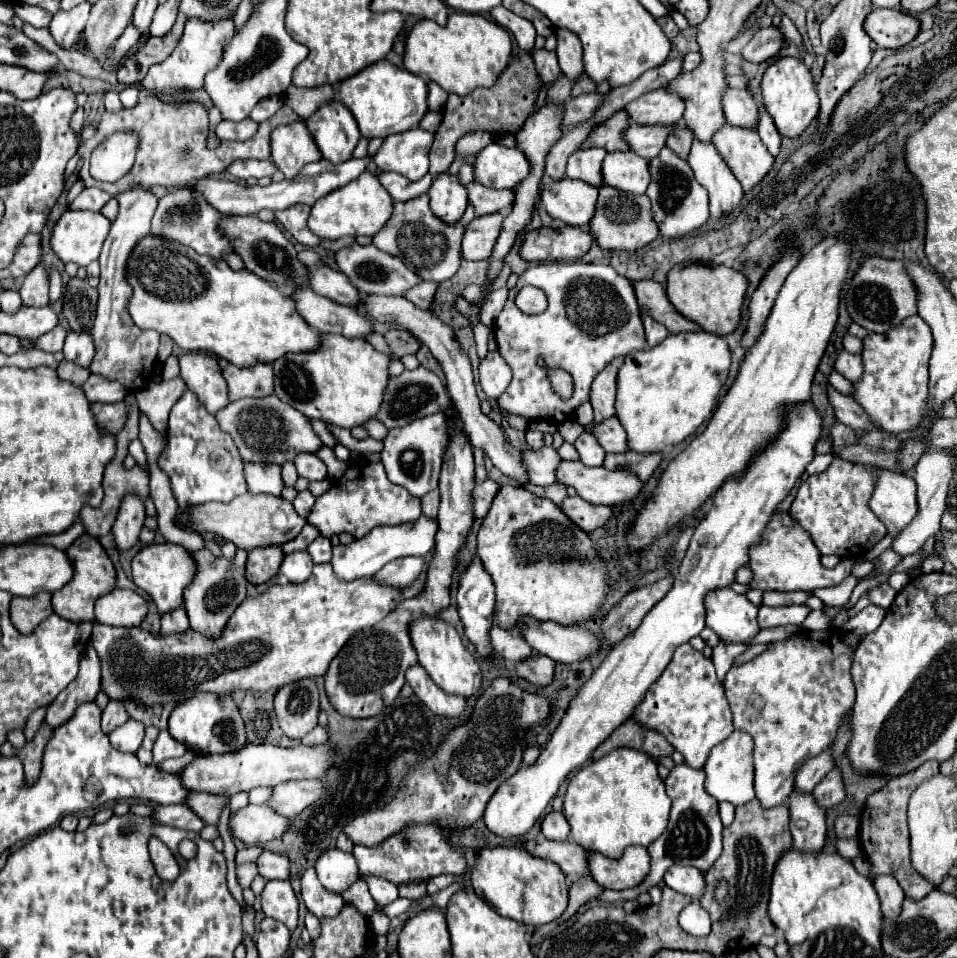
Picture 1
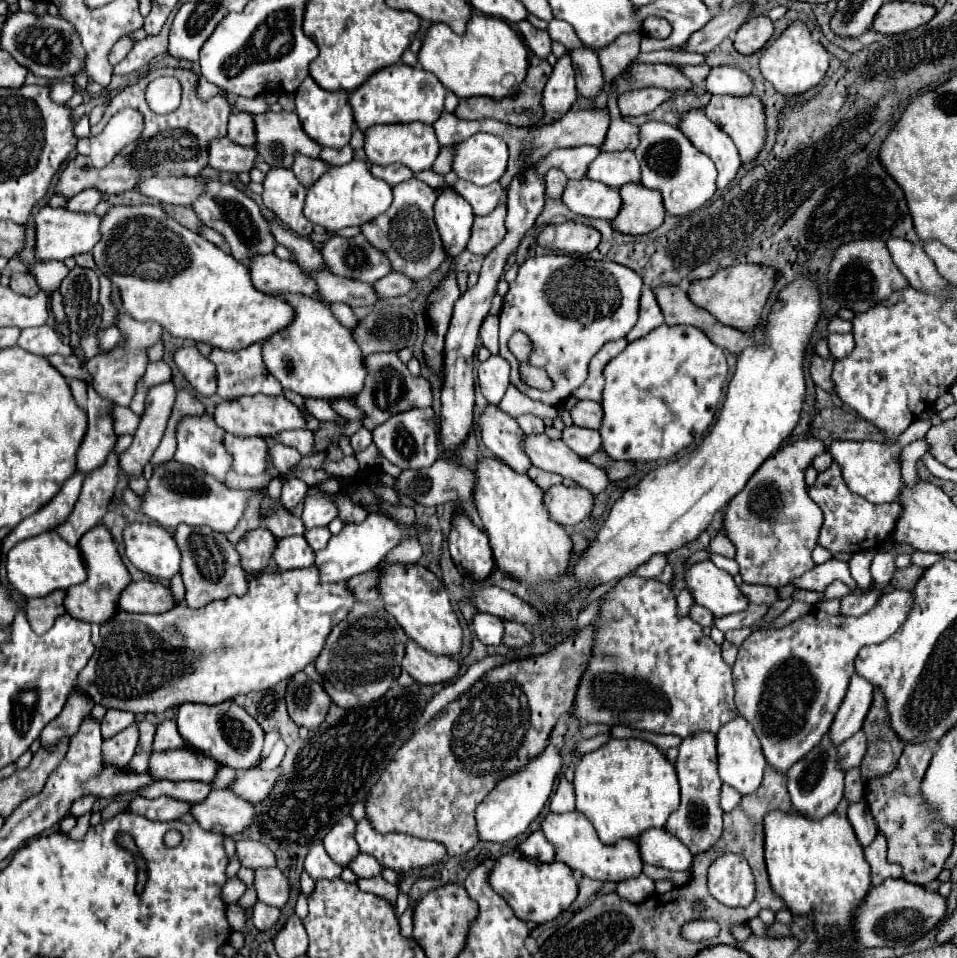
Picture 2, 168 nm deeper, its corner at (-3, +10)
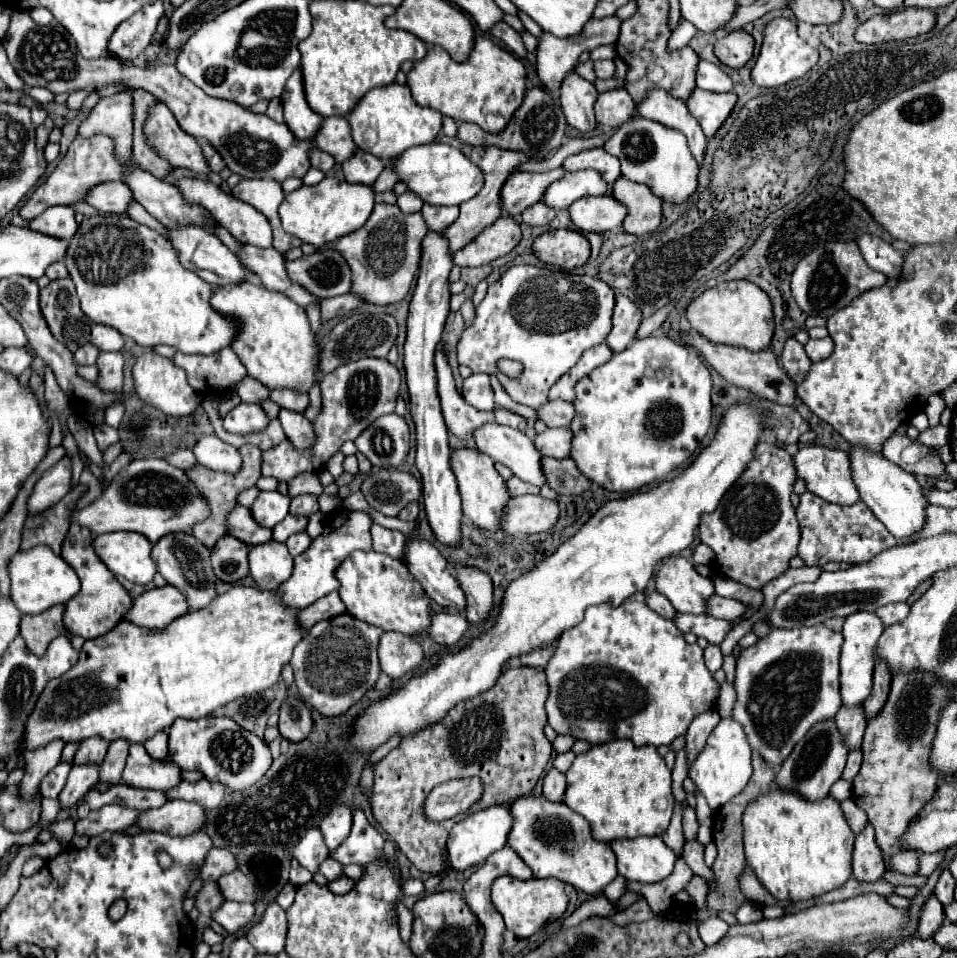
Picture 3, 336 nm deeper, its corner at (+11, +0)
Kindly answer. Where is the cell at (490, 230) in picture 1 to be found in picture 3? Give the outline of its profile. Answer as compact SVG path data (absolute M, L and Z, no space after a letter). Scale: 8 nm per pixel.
M500 216L470 244L456 252L456 266L482 266L508 254L520 242L520 226L512 216Z

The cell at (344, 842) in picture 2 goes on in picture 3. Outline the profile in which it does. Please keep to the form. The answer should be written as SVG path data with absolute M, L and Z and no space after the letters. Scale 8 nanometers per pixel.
M334 808L320 824L320 832L324 836L324 844L330 852L334 852L350 834L352 826L352 810L350 808Z

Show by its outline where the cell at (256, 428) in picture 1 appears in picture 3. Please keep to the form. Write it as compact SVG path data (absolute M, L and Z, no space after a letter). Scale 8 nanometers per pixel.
M238 404L224 416L224 430L232 434L252 434L262 432L270 424L268 414L260 404Z

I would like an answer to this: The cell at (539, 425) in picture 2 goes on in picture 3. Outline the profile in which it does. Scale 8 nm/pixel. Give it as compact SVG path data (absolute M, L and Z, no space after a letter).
M494 408L494 414L496 414L496 422L498 424L506 424L506 426L510 426L510 428L516 428L516 430L520 430L520 432L526 432L526 420L522 418L522 416L518 416L518 414L514 414L514 412L508 412L508 410L504 410L504 408Z

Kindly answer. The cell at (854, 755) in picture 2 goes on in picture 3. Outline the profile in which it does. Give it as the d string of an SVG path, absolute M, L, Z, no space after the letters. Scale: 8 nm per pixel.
M858 706L854 712L846 712L846 708L840 708L834 720L836 720L836 726L840 730L840 736L842 736L844 744L846 744L846 748L850 752L860 750L864 728L866 728L862 706Z

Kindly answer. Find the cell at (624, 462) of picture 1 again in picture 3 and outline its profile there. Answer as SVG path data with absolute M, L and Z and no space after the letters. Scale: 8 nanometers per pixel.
M542 458L542 468L546 472L548 486L558 494L584 494L592 486L592 482L578 470L572 458Z

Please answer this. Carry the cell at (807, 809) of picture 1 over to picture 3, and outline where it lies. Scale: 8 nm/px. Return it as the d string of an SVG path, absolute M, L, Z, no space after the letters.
M826 720L822 724L814 724L810 732L794 746L794 752L784 760L778 776L776 776L776 788L794 792L802 796L804 800L818 802L830 794L830 786L840 780L842 768L846 764L846 746L842 744L840 732L834 724L834 720Z

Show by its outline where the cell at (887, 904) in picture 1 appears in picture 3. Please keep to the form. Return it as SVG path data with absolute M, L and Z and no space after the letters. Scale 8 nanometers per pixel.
M866 826L858 836L854 844L854 856L852 856L852 874L858 882L876 882L884 876L886 868L882 864L882 856L878 854L878 848L874 844L874 830Z

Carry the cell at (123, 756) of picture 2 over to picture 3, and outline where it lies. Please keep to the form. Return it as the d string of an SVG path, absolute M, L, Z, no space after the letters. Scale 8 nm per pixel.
M74 764L68 782L58 798L62 806L64 808L76 806L84 798L84 794L98 782L98 774L100 774L100 764Z

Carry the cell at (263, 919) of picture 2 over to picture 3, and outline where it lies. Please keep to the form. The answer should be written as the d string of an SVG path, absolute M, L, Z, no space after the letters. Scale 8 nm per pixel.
M224 902L222 908L214 912L214 920L222 924L230 934L236 934L238 930L246 928L254 918L254 906L252 904L238 904L238 902Z

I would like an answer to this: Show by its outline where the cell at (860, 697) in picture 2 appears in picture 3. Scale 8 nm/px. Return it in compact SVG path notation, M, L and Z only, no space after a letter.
M854 612L844 618L844 646L840 658L840 694L842 706L856 708L860 706L872 690L872 670L874 670L874 644L878 642L880 634L884 632L882 622L874 612Z

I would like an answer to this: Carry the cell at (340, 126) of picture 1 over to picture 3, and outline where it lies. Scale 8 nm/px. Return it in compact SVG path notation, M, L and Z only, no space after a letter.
M296 72L290 76L286 84L282 104L284 104L284 122L290 128L290 132L298 140L314 140L318 130L322 128L324 118L312 112L312 108L306 104L302 78L298 78Z

